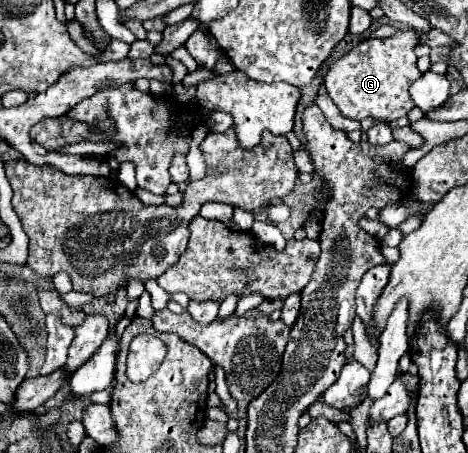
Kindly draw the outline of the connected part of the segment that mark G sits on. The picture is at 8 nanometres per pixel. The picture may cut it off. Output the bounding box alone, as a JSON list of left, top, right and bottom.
[326,31,422,121]

